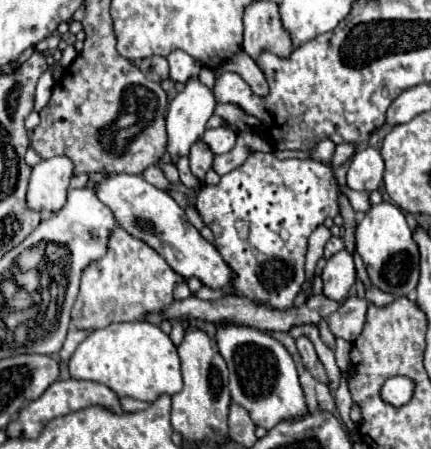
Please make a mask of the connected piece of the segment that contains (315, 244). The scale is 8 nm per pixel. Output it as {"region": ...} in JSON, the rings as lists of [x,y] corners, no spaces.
{"region":[[[319,226],[315,228],[315,232],[311,234],[309,238],[309,250],[307,250],[307,264],[305,264],[305,272],[307,272],[307,278],[309,278],[309,288],[305,290],[307,298],[311,298],[311,286],[313,286],[313,272],[315,272],[315,266],[317,266],[317,260],[323,256],[323,248],[327,244],[327,240],[331,238],[331,232],[327,226]]]}

